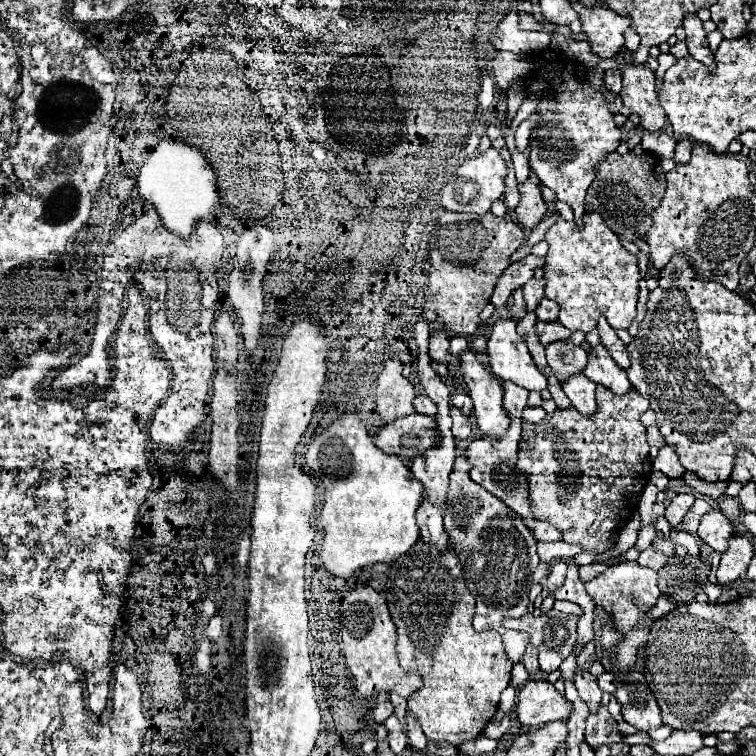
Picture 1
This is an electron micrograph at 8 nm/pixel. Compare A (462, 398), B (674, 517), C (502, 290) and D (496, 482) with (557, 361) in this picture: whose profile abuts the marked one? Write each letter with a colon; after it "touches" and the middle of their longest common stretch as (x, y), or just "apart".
A: apart
B: apart
C: apart
D: apart

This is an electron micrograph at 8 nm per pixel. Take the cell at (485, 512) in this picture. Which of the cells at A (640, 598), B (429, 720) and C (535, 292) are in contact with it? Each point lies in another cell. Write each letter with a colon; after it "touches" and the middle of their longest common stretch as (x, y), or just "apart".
A: apart
B: touches (474, 607)
C: apart

